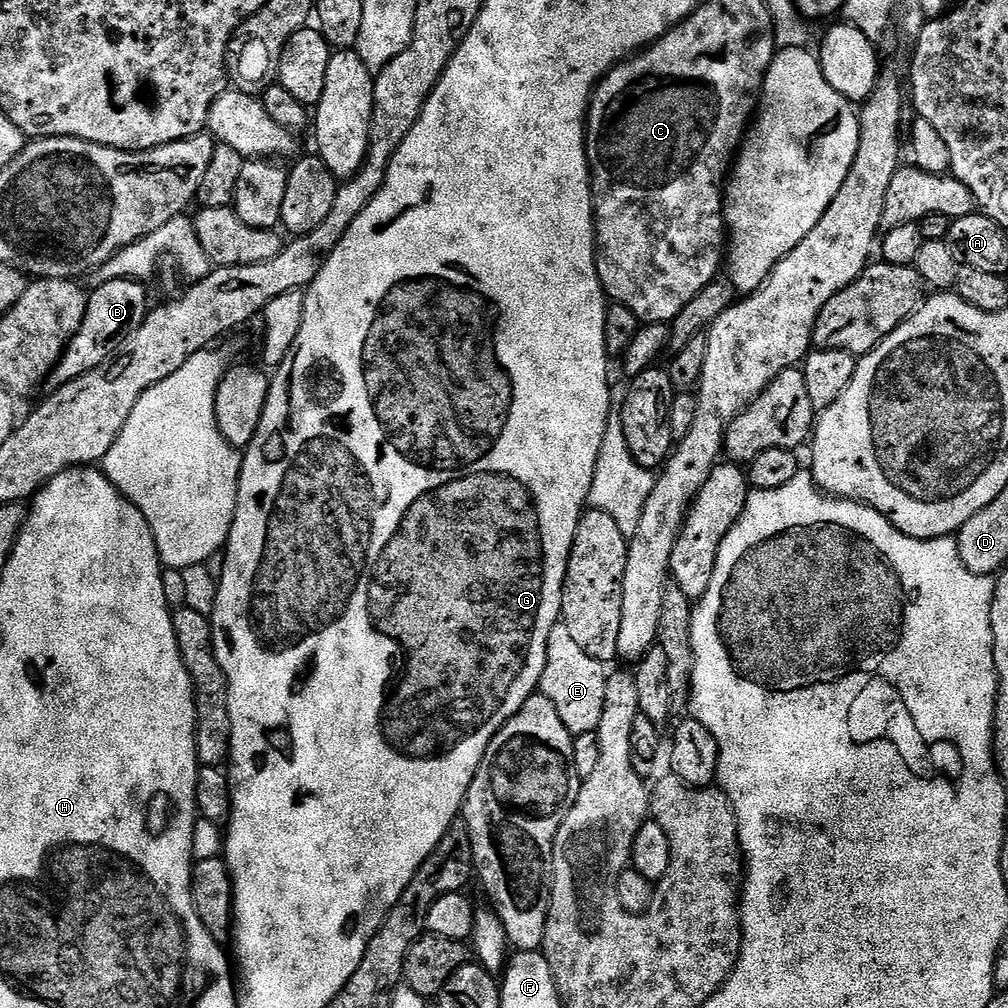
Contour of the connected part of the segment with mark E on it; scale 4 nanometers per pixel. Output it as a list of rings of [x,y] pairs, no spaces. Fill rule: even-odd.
[[[558,623],[554,630],[550,630],[546,646],[546,666],[542,670],[538,692],[554,702],[558,718],[562,718],[566,730],[570,730],[573,737],[597,731],[601,727],[599,724],[606,719],[604,707],[608,677],[605,665],[590,658],[590,654],[586,654],[586,650],[578,646],[577,640],[570,635],[570,630],[566,630],[564,623]]]

